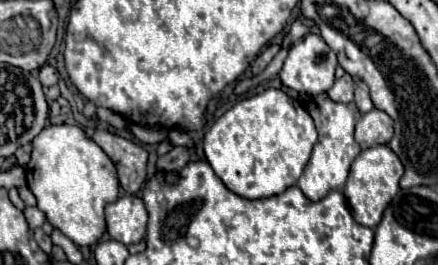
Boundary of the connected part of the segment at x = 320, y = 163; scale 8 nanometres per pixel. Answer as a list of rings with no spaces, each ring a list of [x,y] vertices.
[[[327,93],[311,97],[311,101],[307,103],[307,111],[315,121],[315,127],[319,131],[319,139],[317,139],[317,143],[313,147],[311,161],[307,163],[307,167],[305,167],[305,171],[303,171],[301,179],[299,179],[299,189],[311,201],[319,201],[329,191],[341,189],[345,185],[345,181],[347,181],[349,167],[351,167],[353,159],[359,155],[359,151],[361,151],[361,147],[353,139],[353,129],[355,129],[355,123],[361,119],[361,113],[359,113],[355,103],[331,103]]]

